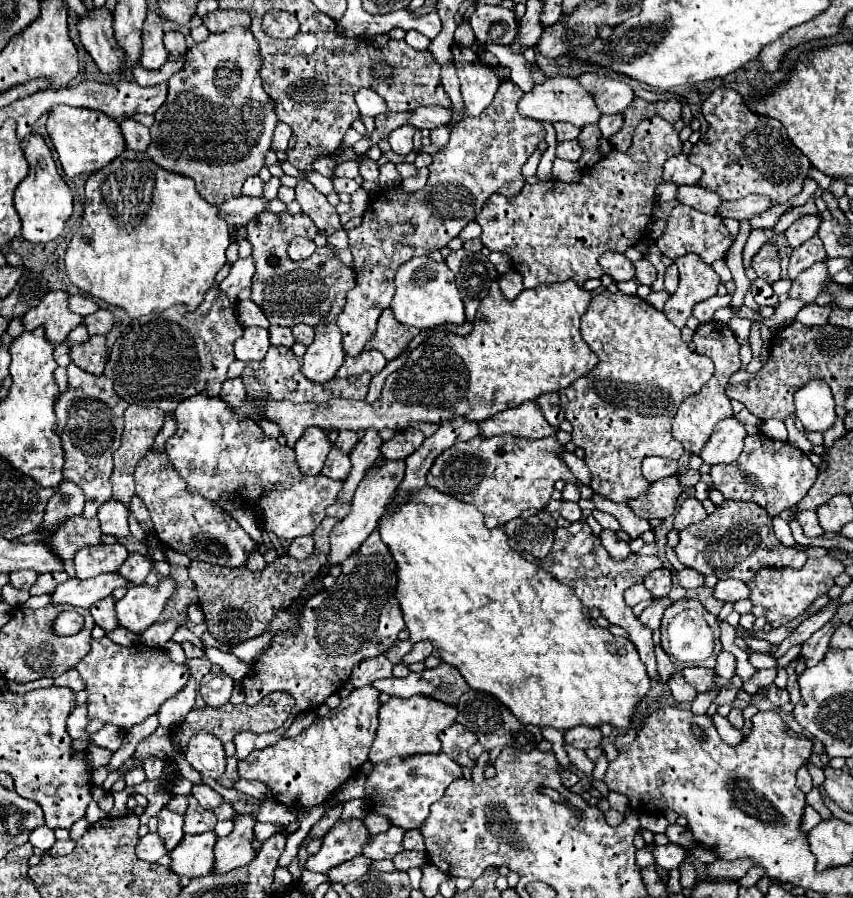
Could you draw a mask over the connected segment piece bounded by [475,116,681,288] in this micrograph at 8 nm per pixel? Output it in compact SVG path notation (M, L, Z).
M661 116L647 118L635 128L631 147L637 158L631 158L629 154L619 150L611 150L595 166L585 168L577 182L567 184L559 180L539 180L533 186L525 184L523 190L513 198L505 198L501 194L491 196L485 202L481 214L475 218L483 228L483 244L491 252L505 252L511 256L513 268L521 272L525 288L565 280L575 280L577 286L583 286L589 278L601 278L603 274L597 266L597 258L611 248L625 253L627 248L635 246L641 240L641 236L645 236L655 204L655 188L663 182L663 164L669 156L681 154L681 140L677 130Z

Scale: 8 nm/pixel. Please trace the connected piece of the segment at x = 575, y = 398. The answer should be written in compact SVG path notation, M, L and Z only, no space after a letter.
M601 292L591 298L587 312L581 316L581 336L587 346L597 354L599 364L571 386L559 392L565 418L573 424L573 444L585 450L585 462L593 474L591 488L613 502L627 502L631 496L639 496L647 490L649 482L643 480L639 464L647 456L663 456L679 460L683 446L671 436L671 420L685 396L699 392L711 378L711 358L691 352L681 340L681 332L667 316L655 310L639 296L627 296L623 292Z

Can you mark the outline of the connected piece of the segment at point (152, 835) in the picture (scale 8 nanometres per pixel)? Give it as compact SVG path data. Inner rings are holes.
M149 832L147 836L143 836L139 840L139 846L137 846L137 856L141 860L147 860L147 862L157 862L161 856L167 854L167 848L163 844L163 840L159 838L157 832Z

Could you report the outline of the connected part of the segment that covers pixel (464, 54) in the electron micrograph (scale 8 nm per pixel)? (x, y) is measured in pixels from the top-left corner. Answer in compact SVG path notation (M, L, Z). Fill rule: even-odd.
M457 42L451 44L453 52L453 64L457 68L457 76L461 82L461 96L463 96L463 114L453 112L450 125L461 122L463 118L479 116L491 102L493 96L501 84L495 70L491 70L477 52L473 52L469 46L461 46Z

